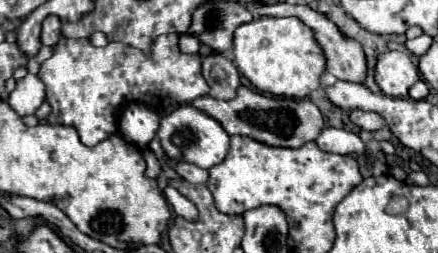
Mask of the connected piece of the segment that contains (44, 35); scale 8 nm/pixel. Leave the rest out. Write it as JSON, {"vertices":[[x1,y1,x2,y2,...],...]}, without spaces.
{"vertices":[[47,16,43,20,43,30,41,30,41,44,55,46,57,40,61,38,61,20,57,16]]}

